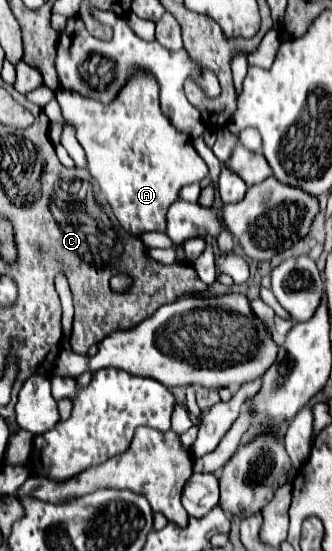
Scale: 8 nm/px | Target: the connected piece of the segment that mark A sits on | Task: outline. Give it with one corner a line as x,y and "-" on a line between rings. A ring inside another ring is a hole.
135,73
121,89
121,93
115,97
115,101
109,105
103,105
99,101
81,97
79,93
71,93
65,89
55,91
55,99
61,105
63,117
77,129
77,141
81,143
87,155
87,171
99,183
121,227
133,235
141,235
149,231
163,233
167,227
167,219
165,219
167,209
179,197
179,189
207,177
207,163
195,151
191,137
187,133
177,133
171,121
161,113
157,89
159,85
157,81
153,81
151,75

